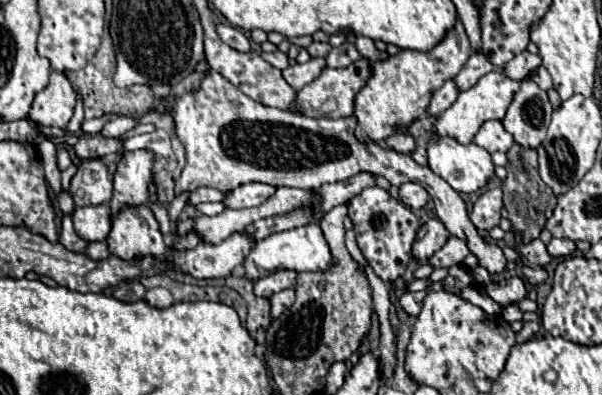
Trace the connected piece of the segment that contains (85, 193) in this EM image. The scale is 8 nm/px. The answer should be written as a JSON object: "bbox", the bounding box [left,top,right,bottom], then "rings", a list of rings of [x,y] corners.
{"bbox":[69,159,113,207],"rings":[[[87,159],[77,167],[75,177],[71,179],[69,193],[75,201],[75,207],[101,205],[111,199],[113,183],[109,181],[109,171],[99,159]]]}

